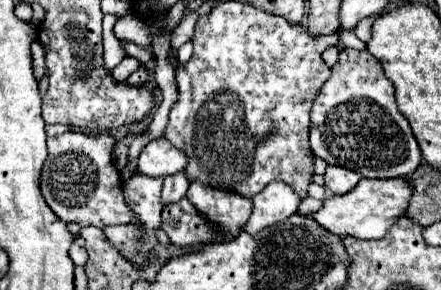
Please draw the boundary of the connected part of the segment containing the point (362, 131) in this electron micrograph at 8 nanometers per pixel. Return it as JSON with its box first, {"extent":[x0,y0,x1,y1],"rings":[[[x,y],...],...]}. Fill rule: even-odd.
{"extent":[311,50,421,178],"rings":[[[341,50],[331,78],[323,84],[311,108],[311,150],[331,166],[357,170],[365,178],[409,176],[421,162],[421,150],[399,112],[393,84],[367,50]]]}

